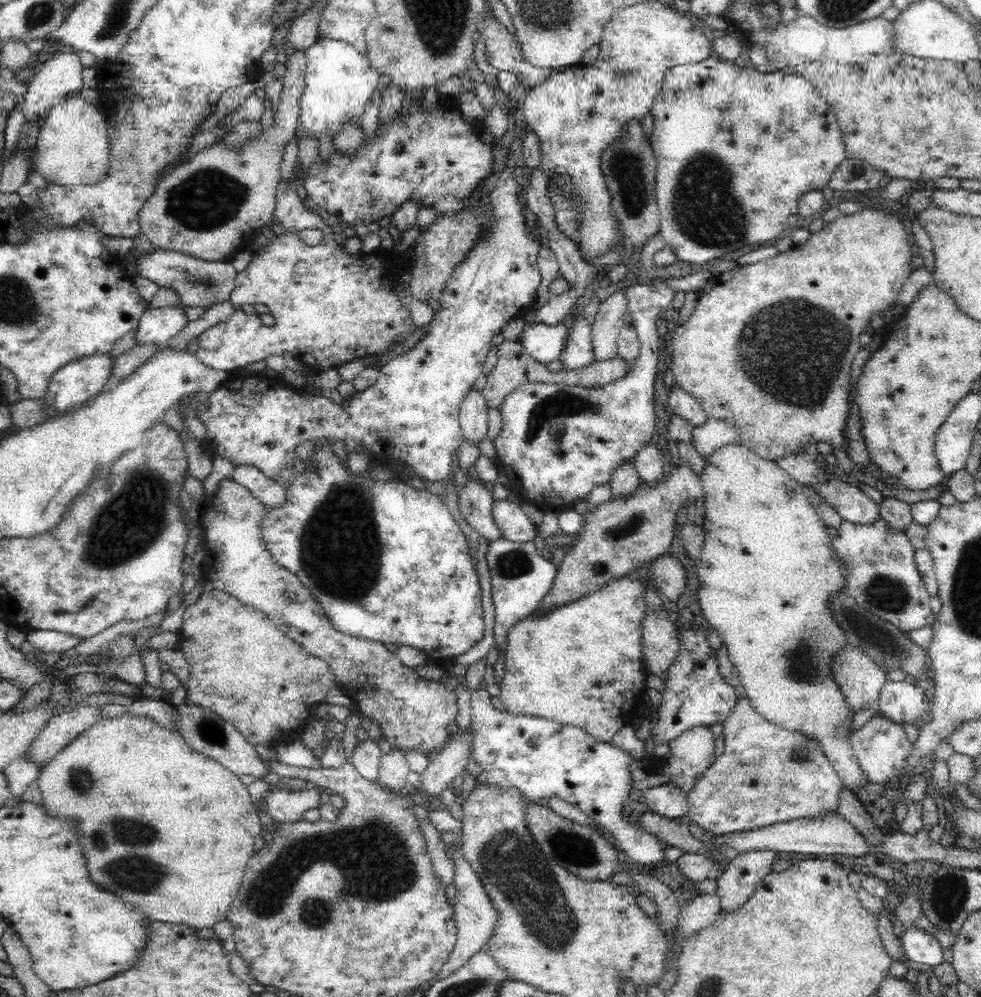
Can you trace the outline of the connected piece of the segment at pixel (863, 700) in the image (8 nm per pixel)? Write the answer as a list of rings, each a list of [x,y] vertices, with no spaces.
[[[849,643],[834,658],[832,673],[852,711],[877,711],[880,692],[887,679],[885,672],[868,655]]]

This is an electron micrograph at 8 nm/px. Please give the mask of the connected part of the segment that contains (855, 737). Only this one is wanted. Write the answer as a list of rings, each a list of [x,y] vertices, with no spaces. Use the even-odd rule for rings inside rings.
[[[879,712],[874,713],[874,716],[859,731],[853,732],[850,742],[855,757],[858,759],[863,780],[867,784],[889,782],[903,765],[912,746],[912,743],[906,738],[904,729],[900,727],[900,723],[896,724],[886,716],[880,717]]]

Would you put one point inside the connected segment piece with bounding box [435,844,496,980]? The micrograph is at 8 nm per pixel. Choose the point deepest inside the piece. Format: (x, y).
(475, 918)

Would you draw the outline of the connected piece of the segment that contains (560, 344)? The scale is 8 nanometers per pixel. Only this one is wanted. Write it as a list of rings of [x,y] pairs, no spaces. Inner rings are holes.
[[[562,321],[556,326],[536,322],[526,324],[518,340],[534,360],[541,363],[560,361],[566,350],[572,327]]]

